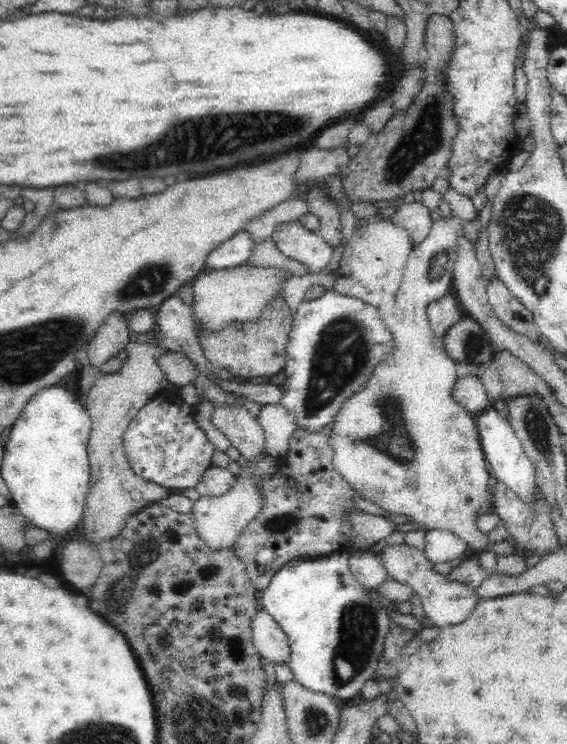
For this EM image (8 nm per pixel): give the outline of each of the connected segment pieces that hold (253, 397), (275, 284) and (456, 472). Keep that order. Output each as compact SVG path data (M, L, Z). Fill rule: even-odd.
M222 379L218 382L218 387L259 405L278 404L284 396L279 386L269 384L267 381L256 381L242 386Z
M244 264L232 269L206 270L198 278L192 281L193 294L188 299L191 310L193 311L194 333L196 337L200 333L219 333L228 328L230 324L242 322L243 324L256 324L264 310L272 304L272 301L284 300L283 283L292 277L286 269L273 267L254 267L254 265Z
M451 212L450 216L446 216L446 218L441 217L434 222L424 241L414 246L414 250L412 250L412 254L408 258L406 268L404 268L404 276L402 276L402 284L395 299L393 314L389 318L382 318L384 325L392 333L395 349L391 355L386 355L385 359L376 367L372 378L370 378L370 382L364 386L364 390L360 390L358 394L354 394L352 398L342 405L342 408L338 411L336 418L332 422L333 429L329 443L332 449L332 463L335 466L335 470L348 481L348 484L352 488L355 488L361 496L364 496L366 500L378 504L378 506L381 506L384 510L388 510L388 512L410 516L412 523L426 526L430 531L437 529L448 530L456 536L463 538L472 547L472 550L476 550L478 554L481 554L483 552L490 552L492 546L489 543L488 535L481 533L477 528L476 517L478 510L482 508L482 504L484 504L488 495L488 489L486 489L488 484L488 466L486 459L484 459L484 453L482 453L482 449L480 448L475 415L460 407L452 397L452 390L457 382L456 367L454 367L456 362L451 360L444 347L435 348L432 345L433 334L427 320L426 311L428 302L438 300L438 298L449 294L450 286L453 283L454 264L458 260L458 239L464 235L464 223L466 223L466 220L458 218Z

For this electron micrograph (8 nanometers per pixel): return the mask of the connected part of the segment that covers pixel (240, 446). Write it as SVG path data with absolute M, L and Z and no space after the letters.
M216 407L213 410L211 424L222 432L231 446L237 448L240 456L248 463L255 463L265 452L265 432L246 407Z

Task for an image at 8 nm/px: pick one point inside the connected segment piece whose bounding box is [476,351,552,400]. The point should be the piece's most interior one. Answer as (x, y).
(506, 373)

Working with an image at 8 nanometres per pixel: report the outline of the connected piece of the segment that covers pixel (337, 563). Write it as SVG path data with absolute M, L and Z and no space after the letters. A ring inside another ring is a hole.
M338 551L308 560L291 560L277 570L263 589L266 613L286 633L291 650L289 667L295 680L314 692L328 694L336 699L352 698L361 692L368 680L374 678L386 635L394 623L382 605L382 594L379 594L377 588L367 588L352 574L350 555L346 551Z

